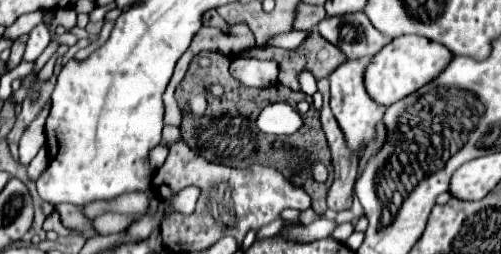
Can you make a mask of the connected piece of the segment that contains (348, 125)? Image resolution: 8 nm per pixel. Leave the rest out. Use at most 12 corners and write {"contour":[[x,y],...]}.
{"contour":[[369,58],[329,74],[331,110],[347,146],[365,148],[385,106],[363,86]]}

